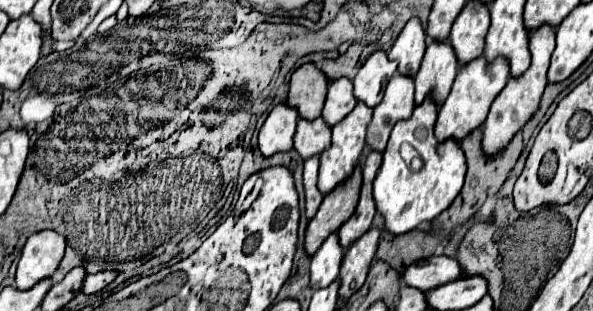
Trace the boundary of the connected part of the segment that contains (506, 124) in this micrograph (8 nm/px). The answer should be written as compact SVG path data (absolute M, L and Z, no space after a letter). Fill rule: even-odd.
M541 28L541 30L531 34L531 40L529 40L531 66L529 66L529 70L523 76L519 76L519 80L509 80L507 82L507 86L501 90L501 94L493 102L487 120L481 126L481 134L483 134L481 136L481 148L483 148L485 158L495 158L497 154L501 154L509 146L513 136L539 110L539 100L541 100L541 94L543 94L545 86L547 86L547 68L549 68L549 60L551 60L553 48L555 48L555 30Z

